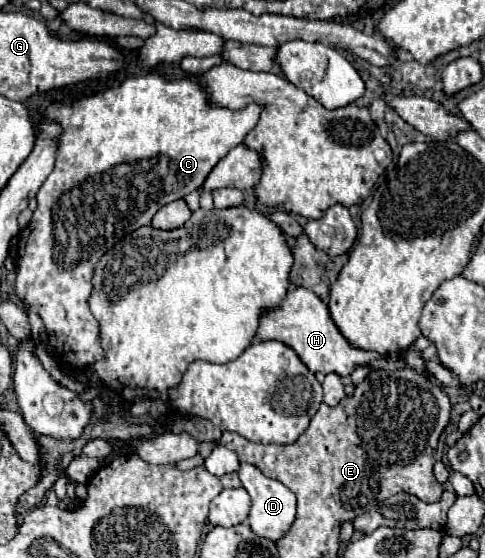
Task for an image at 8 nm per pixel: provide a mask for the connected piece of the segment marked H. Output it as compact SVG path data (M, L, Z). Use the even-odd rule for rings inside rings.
M301 286L291 288L287 292L285 302L277 310L271 310L269 314L261 316L257 340L279 340L279 342L291 346L311 372L323 372L323 374L335 372L339 376L349 376L357 366L369 366L369 368L389 370L389 372L393 372L397 368L411 368L411 370L425 374L429 380L435 380L433 374L425 370L427 360L421 358L421 352L417 352L415 348L407 348L405 358L401 358L399 352L379 354L379 352L367 352L367 350L355 348L335 326L327 304L315 292L301 288Z

